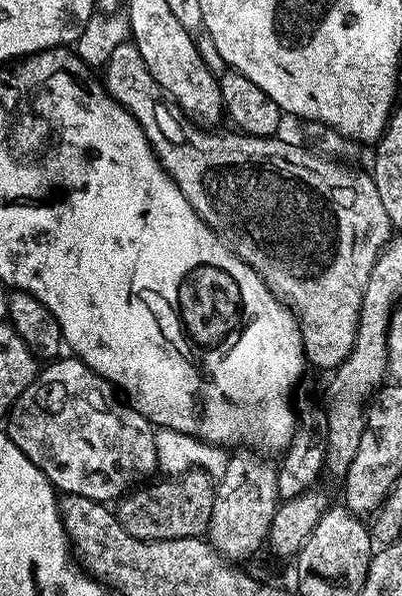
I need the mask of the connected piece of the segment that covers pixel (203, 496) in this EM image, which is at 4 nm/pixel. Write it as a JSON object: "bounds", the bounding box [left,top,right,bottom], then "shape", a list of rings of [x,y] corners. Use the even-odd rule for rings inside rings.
{"bounds":[117,468,216,541],"shape":[[[204,468],[191,469],[188,473],[178,474],[174,479],[163,479],[160,485],[150,485],[136,488],[118,498],[117,516],[121,527],[125,527],[129,535],[146,541],[160,541],[203,537],[206,534],[215,502],[216,482],[212,474]]]}

